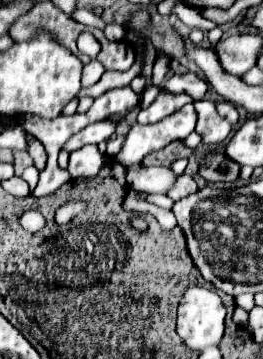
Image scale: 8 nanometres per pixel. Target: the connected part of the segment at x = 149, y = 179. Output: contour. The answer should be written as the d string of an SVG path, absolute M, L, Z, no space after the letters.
M123 165L123 167L125 167L125 175L127 175L127 185L137 191L163 193L169 189L173 179L177 177L167 167L145 167L145 165L141 169L135 169L133 165Z

